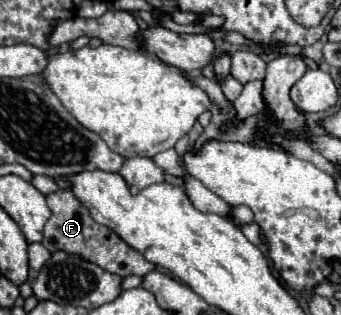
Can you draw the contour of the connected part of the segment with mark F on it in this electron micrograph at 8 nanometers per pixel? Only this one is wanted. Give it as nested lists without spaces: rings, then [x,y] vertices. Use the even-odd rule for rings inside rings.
[[[58,189],[50,195],[46,195],[46,201],[48,201],[48,207],[52,209],[52,217],[48,219],[46,227],[44,227],[44,239],[42,239],[42,245],[48,249],[48,251],[68,251],[68,253],[76,253],[96,265],[100,265],[104,271],[108,273],[116,273],[120,277],[128,277],[128,275],[140,275],[144,277],[146,273],[154,271],[156,267],[146,261],[136,249],[132,249],[128,243],[124,243],[116,233],[112,233],[108,227],[104,225],[98,225],[86,207],[82,207],[78,203],[78,199],[72,195],[72,191],[64,191],[64,189]]]

